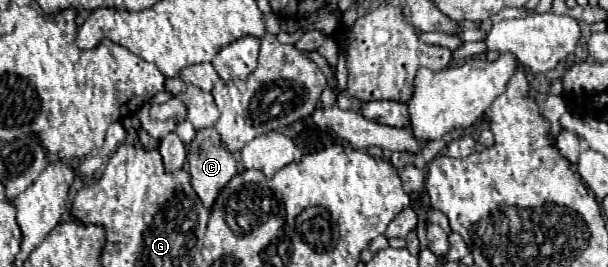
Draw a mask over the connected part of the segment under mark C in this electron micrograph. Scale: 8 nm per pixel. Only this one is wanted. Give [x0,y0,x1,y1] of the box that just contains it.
[187,128,237,212]

